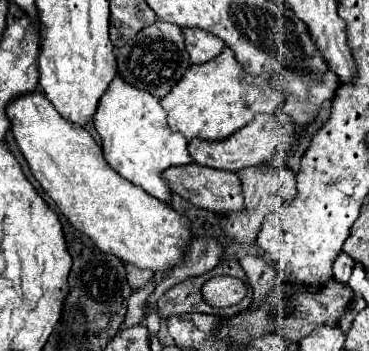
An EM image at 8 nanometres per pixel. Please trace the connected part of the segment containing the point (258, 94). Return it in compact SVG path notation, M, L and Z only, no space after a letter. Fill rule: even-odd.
M225 47L223 53L209 63L191 65L169 95L161 99L171 131L185 135L189 141L195 137L219 141L245 127L257 113L275 113L285 95L269 85L269 77L271 75L245 75L229 47Z

